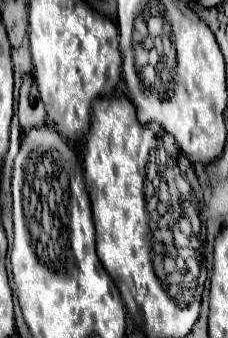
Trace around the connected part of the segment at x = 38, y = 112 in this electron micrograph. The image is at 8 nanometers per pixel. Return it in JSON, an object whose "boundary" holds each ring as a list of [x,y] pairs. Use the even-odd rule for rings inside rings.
{"boundary":[[[24,77],[22,81],[18,95],[18,117],[22,131],[30,131],[32,127],[42,127],[46,123],[46,109],[32,77]]]}

